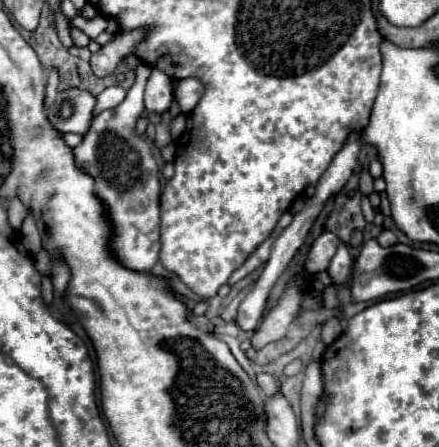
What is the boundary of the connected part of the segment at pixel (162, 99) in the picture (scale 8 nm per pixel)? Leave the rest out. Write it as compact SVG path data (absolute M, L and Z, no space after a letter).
M152 68L144 92L144 106L148 112L164 114L170 108L170 104L172 104L172 78L160 72L158 68Z

